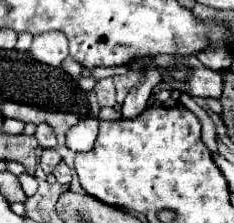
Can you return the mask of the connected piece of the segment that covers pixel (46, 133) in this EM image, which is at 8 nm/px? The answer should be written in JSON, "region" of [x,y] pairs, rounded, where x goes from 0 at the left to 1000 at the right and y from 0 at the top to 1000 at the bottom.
{"region":[[[167,556],[158,565],[158,592],[150,592],[150,619],[167,628],[167,655],[175,664],[235,664],[244,655],[235,583],[209,556]]]}

